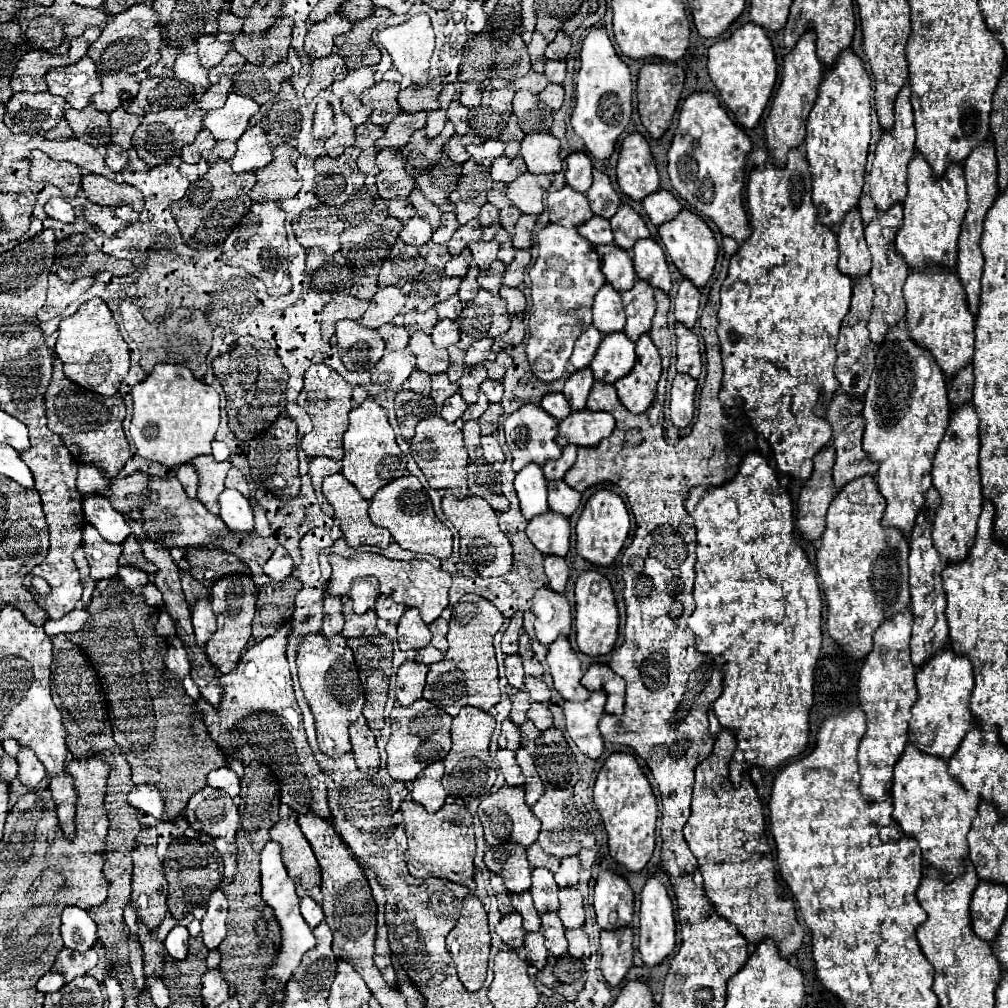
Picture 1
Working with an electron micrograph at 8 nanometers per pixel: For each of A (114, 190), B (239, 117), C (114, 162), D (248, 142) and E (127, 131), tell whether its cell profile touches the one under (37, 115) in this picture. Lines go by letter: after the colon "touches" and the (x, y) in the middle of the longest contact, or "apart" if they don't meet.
A: apart
B: apart
C: apart
D: apart
E: apart

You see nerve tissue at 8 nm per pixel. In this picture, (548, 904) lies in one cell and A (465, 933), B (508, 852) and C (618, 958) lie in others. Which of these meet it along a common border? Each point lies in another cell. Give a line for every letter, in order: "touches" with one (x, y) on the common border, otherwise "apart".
A: apart
B: touches (530, 879)
C: apart

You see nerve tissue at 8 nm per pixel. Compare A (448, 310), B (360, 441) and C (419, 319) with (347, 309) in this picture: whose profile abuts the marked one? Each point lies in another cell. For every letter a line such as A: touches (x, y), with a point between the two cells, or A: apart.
A: apart
B: apart
C: apart

